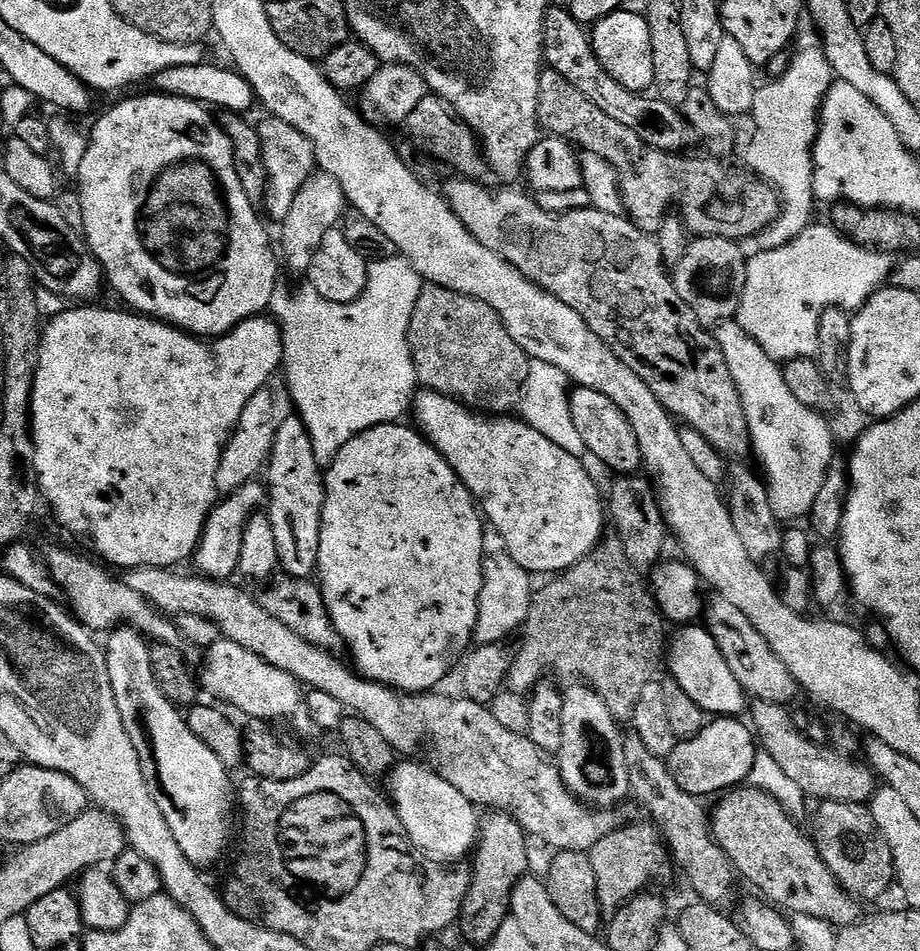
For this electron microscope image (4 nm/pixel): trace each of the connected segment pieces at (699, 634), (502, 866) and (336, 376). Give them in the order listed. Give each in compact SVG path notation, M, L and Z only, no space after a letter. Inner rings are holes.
M684 626L671 637L668 650L670 658L670 676L678 682L678 686L691 698L705 714L716 718L740 718L745 715L746 693L744 687L734 678L734 670L726 662L720 652L716 639L709 634L707 627L693 628Z
M507 818L496 820L493 824L485 823L482 832L483 835L478 840L478 851L475 853L477 880L472 884L472 893L469 896L467 893L462 900L462 918L468 922L468 928L472 932L484 925L486 918L500 920L509 913L508 894L512 890L512 883L522 879L528 868L528 848L524 845L526 833L516 820Z
M280 286L273 287L271 294L271 302L268 303L267 309L281 327L281 336L284 340L284 358L282 361L282 370L286 376L286 384L290 392L290 396L296 406L295 411L308 430L309 441L314 448L319 459L331 460L337 455L342 446L346 446L348 442L354 439L358 433L365 432L365 430L373 428L374 425L395 423L399 421L405 411L406 413L411 409L413 397L418 388L417 372L415 364L407 359L407 352L410 345L404 340L404 326L410 326L406 323L406 318L402 318L404 314L398 314L398 306L394 302L386 302L386 298L378 296L378 290L370 292L370 294L362 293L359 298L348 303L333 303L328 301L316 293L314 289L309 289L302 292L299 296L290 292L284 294Z

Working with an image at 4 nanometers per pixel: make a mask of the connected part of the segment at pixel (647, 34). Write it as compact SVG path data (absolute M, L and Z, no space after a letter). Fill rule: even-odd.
M619 8L593 25L590 39L600 64L621 86L642 94L655 85L653 30L646 18L627 8Z

